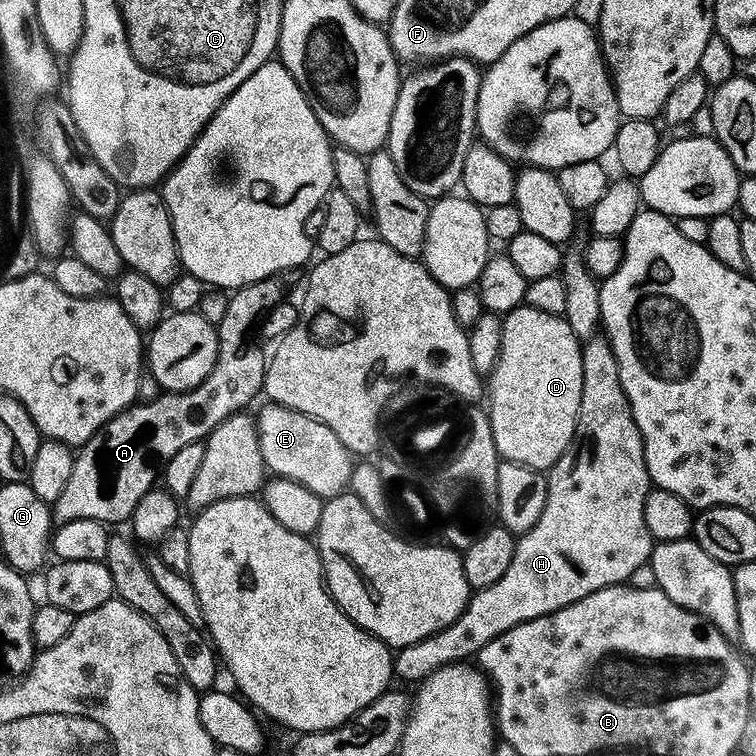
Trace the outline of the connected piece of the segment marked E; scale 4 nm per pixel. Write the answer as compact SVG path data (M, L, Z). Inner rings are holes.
M264 402L254 419L264 466L273 477L298 482L321 498L339 496L349 487L354 456L342 442L338 442L338 434L334 434L330 426L298 410L271 402Z

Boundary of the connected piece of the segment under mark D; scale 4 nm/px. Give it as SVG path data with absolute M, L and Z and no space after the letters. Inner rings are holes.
M521 306L503 313L501 346L496 365L486 380L486 411L494 430L494 446L501 461L509 460L527 468L551 470L572 445L582 402L582 344L563 316L546 314Z

